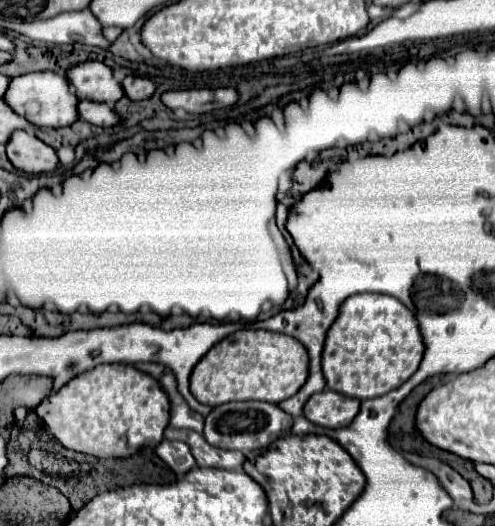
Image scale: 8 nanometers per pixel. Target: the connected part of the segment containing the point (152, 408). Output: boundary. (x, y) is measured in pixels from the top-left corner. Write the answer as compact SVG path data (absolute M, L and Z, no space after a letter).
M107 364L87 370L87 374L79 374L79 378L67 382L59 392L47 396L37 406L37 414L51 434L69 450L95 458L127 458L137 454L143 446L157 446L163 440L163 432L169 424L169 398L149 374L139 372L129 364Z

